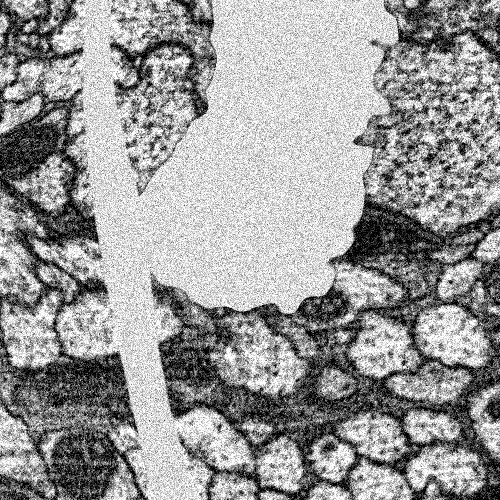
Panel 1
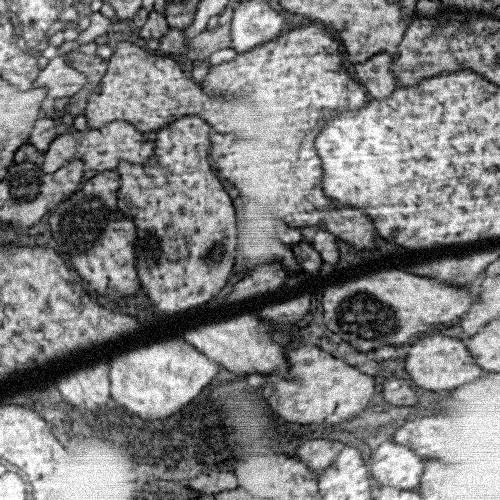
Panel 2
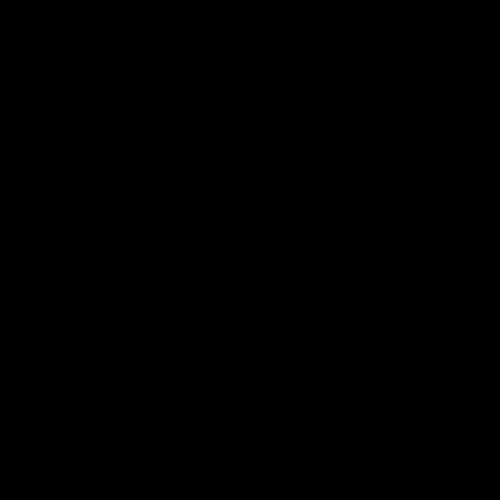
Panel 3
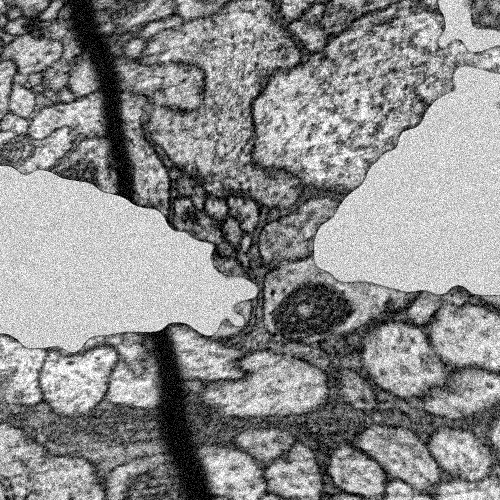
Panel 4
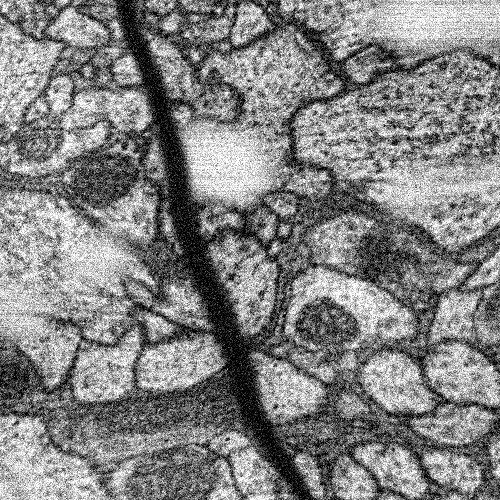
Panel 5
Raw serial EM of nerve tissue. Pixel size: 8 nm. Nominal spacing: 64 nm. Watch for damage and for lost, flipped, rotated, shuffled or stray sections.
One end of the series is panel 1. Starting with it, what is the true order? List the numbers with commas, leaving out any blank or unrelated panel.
1, 5, 2, 4

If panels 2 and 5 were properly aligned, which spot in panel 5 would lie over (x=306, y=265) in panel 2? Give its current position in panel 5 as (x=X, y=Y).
(x=262, y=235)

